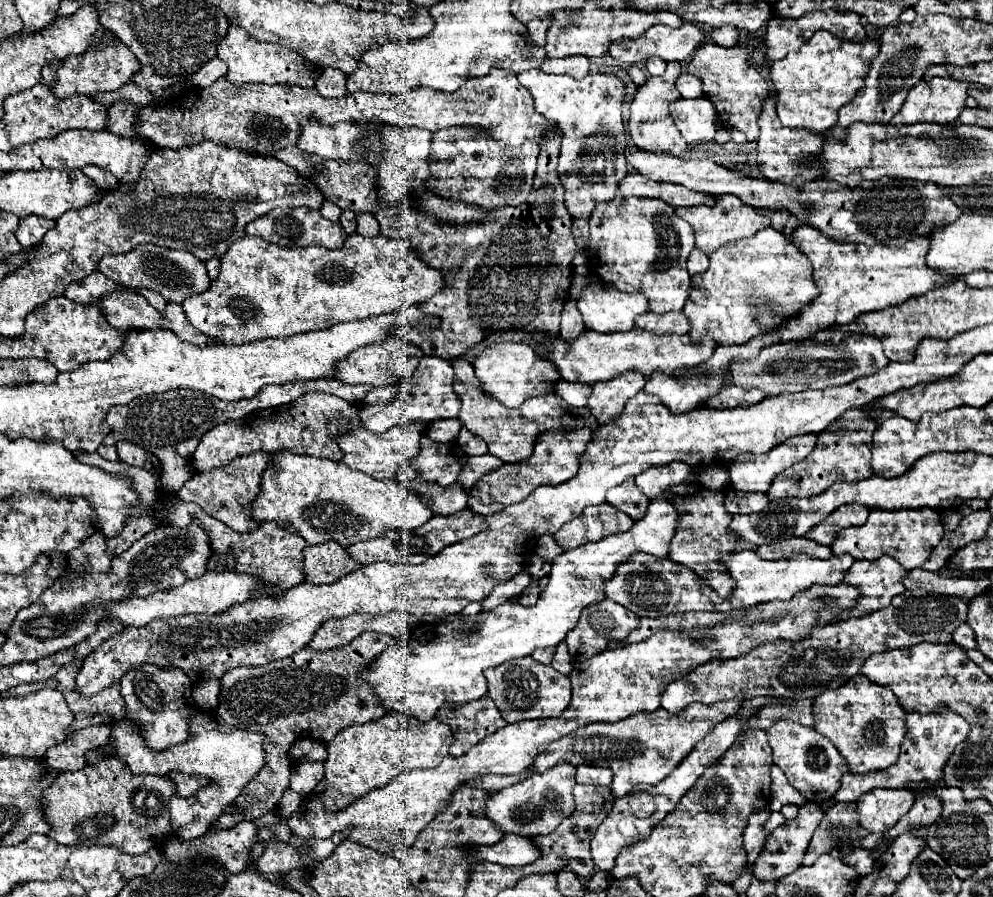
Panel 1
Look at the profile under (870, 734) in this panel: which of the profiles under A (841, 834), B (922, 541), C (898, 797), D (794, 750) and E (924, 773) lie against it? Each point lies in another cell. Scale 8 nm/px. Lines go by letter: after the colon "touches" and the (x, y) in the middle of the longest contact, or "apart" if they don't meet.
A: apart
B: apart
C: apart
D: touches (835, 746)
E: touches (896, 758)

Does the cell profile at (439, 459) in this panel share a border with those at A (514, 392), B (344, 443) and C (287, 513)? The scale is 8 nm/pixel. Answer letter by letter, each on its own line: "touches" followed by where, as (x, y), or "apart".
A: apart
B: touches (417, 453)
C: touches (400, 482)

